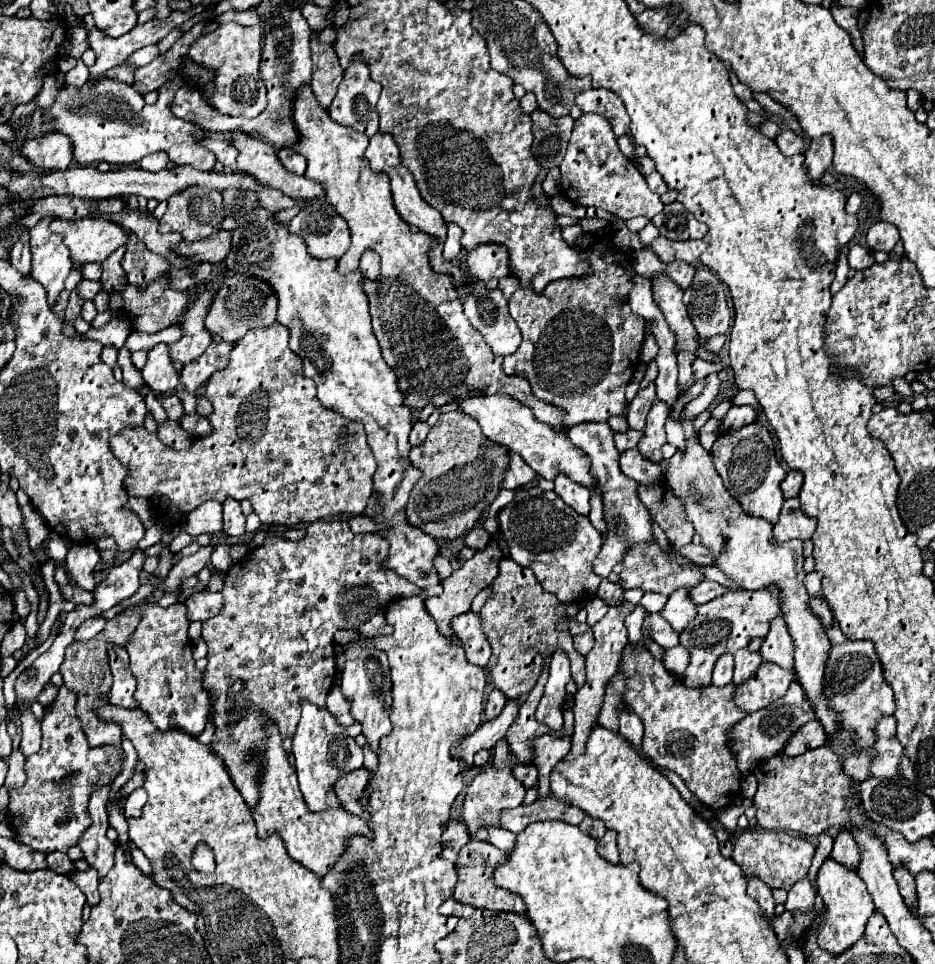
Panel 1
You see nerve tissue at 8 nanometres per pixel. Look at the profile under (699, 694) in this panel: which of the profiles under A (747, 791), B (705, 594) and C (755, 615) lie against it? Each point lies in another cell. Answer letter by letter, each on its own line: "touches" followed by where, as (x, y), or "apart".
A: touches (740, 786)
B: apart
C: touches (692, 687)

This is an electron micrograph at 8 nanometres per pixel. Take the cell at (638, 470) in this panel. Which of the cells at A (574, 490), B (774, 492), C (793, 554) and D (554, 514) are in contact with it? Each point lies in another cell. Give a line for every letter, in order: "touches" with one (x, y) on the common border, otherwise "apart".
A: apart
B: apart
C: touches (663, 472)
D: apart

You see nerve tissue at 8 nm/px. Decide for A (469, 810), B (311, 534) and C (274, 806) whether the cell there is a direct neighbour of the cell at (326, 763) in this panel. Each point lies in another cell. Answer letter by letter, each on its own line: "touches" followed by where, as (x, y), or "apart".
A: apart
B: touches (299, 712)
C: touches (303, 796)

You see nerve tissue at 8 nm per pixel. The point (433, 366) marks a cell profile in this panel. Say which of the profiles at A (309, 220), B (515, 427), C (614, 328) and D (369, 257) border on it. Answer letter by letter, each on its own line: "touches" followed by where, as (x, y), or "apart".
A: touches (346, 224)
B: touches (516, 400)
C: touches (538, 397)
D: touches (379, 263)

